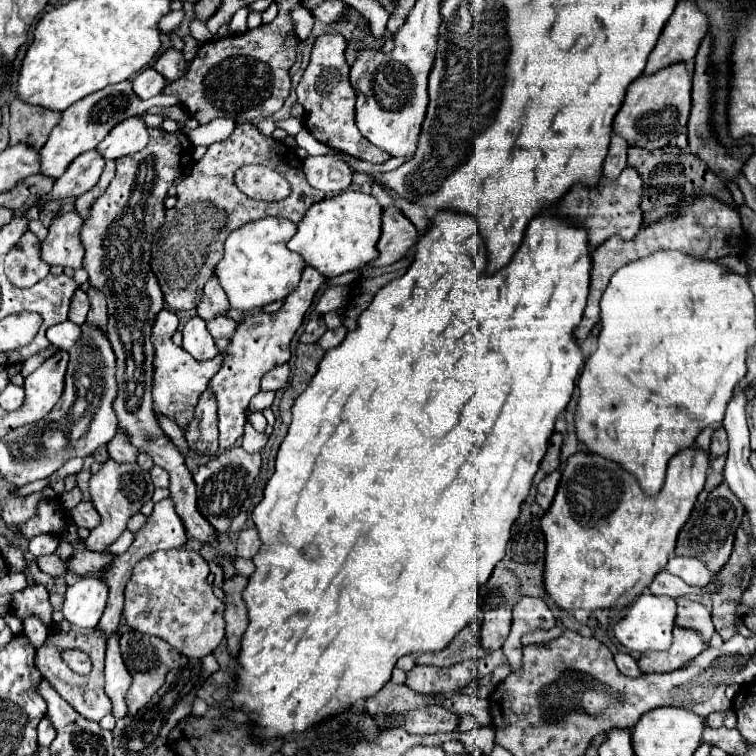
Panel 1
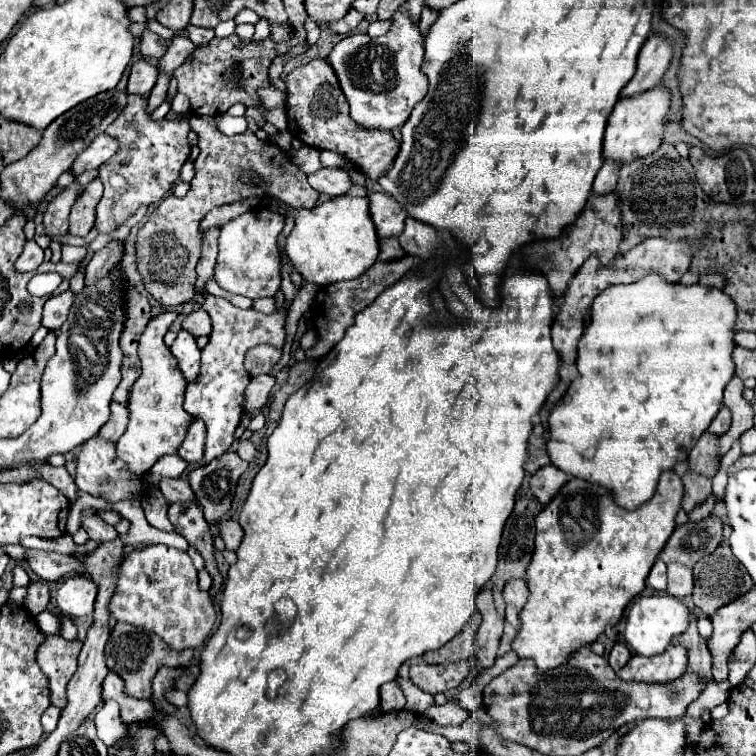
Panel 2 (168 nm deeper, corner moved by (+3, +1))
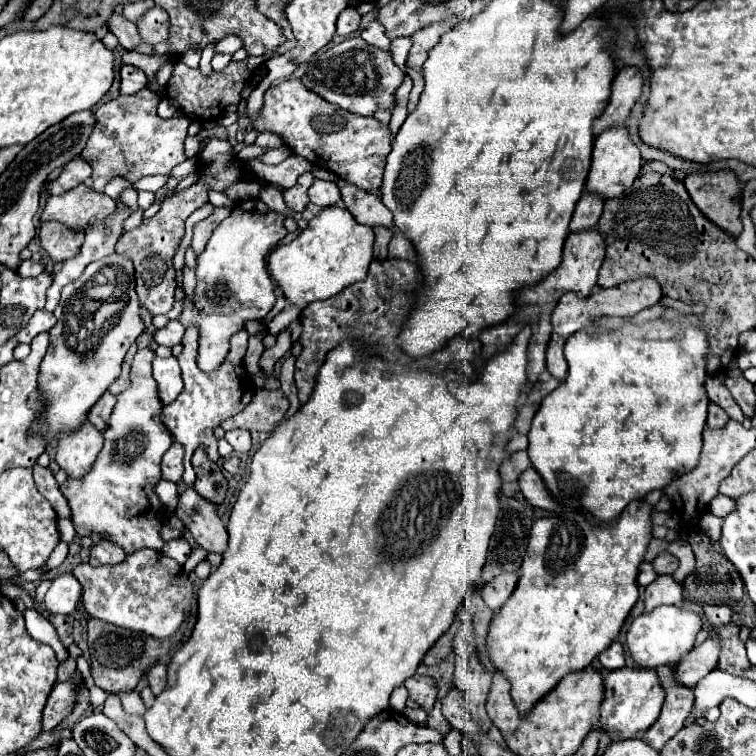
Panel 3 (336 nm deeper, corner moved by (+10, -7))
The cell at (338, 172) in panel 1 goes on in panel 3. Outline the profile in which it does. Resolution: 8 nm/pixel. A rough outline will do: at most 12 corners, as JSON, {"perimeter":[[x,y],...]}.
{"perimeter":[[314,180],[308,188],[310,202],[320,208],[340,200],[336,184]]}

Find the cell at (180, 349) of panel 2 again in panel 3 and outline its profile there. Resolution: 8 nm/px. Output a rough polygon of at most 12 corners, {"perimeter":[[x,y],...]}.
{"perimeter":[[154,358],[152,372],[162,404],[184,388],[178,358]]}

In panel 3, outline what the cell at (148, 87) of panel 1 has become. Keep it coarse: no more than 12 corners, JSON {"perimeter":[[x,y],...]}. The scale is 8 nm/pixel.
{"perimeter":[[136,66],[120,70],[122,88],[128,96],[148,84],[146,74]]}

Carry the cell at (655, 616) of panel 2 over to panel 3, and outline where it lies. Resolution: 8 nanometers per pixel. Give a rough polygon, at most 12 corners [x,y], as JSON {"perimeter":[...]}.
{"perimeter":[[658,606],[626,634],[634,662],[658,668],[692,650],[700,614]]}

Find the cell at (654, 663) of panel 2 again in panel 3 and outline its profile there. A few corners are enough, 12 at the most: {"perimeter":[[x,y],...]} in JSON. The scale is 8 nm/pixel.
{"perimeter":[[648,668],[604,678],[602,728],[634,738],[658,718],[664,688]]}

